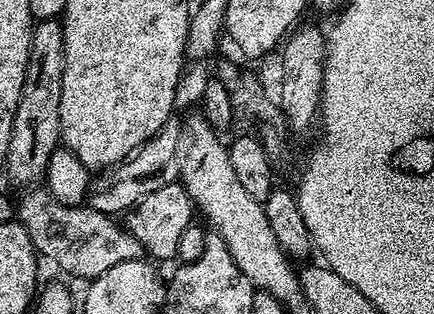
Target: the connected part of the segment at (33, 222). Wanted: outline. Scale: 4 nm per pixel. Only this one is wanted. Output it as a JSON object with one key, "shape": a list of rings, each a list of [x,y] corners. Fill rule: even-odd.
{"shape":[[[28,189],[18,199],[18,222],[26,229],[32,246],[41,256],[57,263],[71,278],[94,280],[106,269],[145,258],[144,247],[113,216],[87,205],[71,207],[54,201],[46,189]]]}

